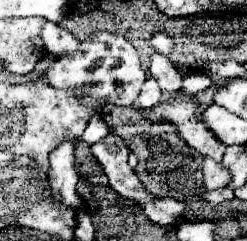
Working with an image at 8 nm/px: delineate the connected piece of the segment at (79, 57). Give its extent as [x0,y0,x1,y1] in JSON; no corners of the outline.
[43,32,145,106]

